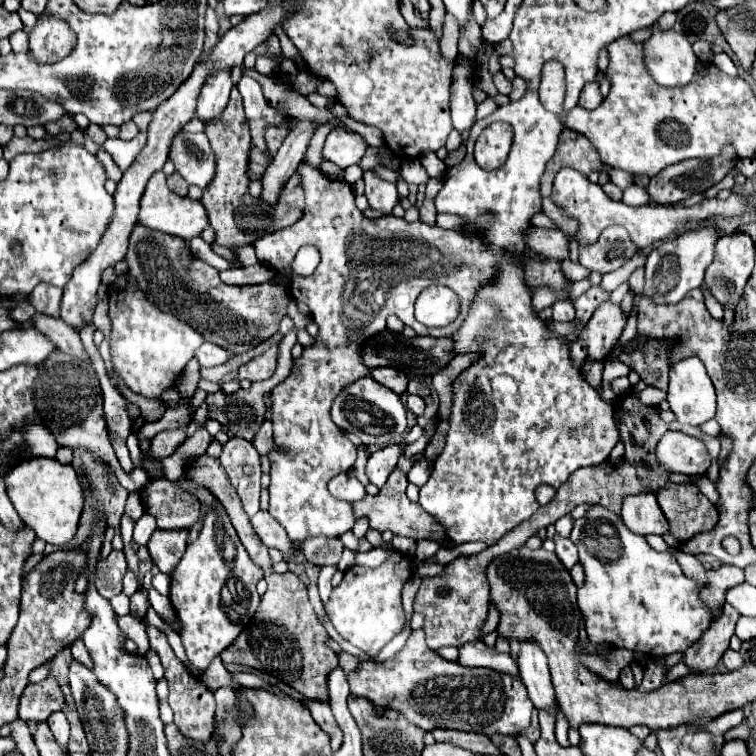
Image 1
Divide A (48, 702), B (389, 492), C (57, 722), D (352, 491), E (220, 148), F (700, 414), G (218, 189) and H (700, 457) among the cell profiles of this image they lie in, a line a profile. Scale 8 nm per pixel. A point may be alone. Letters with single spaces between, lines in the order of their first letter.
A
B
C
D
E G
F
H

